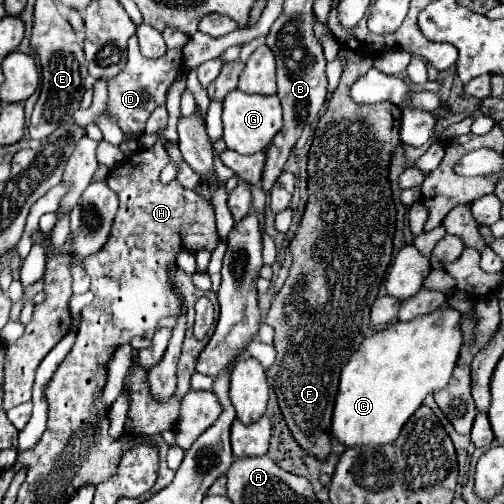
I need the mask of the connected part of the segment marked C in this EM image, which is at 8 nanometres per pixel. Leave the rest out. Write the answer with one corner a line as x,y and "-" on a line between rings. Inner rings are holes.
438,309
428,317
416,317
408,323
392,323
386,329
366,337
360,349
350,357
348,365
342,369
332,413
332,437
336,437
346,449
364,445
388,445
396,441
404,423
422,405
424,397
448,385
462,345
462,333
458,327
460,317
462,315
456,309

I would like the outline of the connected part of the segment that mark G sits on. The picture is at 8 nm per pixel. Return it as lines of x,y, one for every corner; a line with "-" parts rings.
240,89
230,91
222,101
222,121
224,121
224,143
228,149
242,155
264,151
268,141
280,131
282,107
276,95
248,95

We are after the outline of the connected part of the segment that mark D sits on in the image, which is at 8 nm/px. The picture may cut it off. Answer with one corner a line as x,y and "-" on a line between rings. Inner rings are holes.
168,49
158,59
146,59
140,51
130,53
130,67
124,67
116,77
108,79
106,113
120,125
124,135
138,135
152,111
166,103
166,93
182,69
182,49

